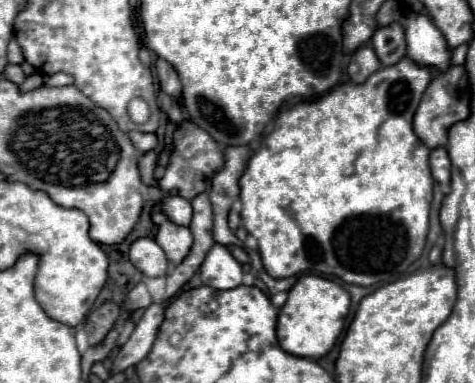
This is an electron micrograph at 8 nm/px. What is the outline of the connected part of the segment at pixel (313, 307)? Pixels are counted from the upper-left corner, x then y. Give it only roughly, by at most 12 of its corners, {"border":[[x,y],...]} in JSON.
{"border":[[306,274],[278,316],[278,342],[322,358],[344,330],[350,294]]}

